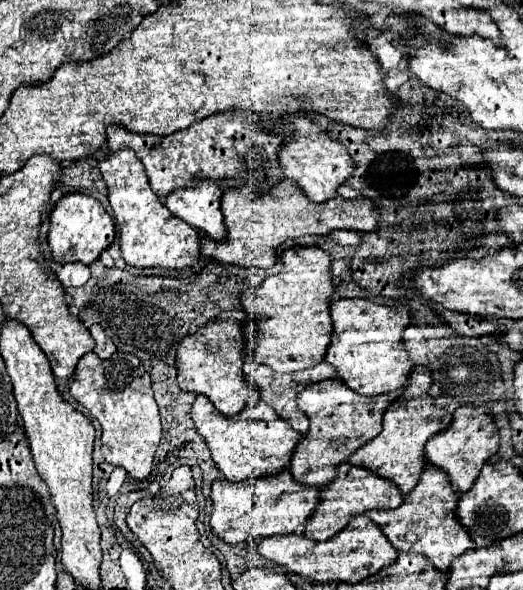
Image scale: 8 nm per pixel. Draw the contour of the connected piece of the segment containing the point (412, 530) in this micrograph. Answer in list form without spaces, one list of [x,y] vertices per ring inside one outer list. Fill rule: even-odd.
[[[426,468],[420,476],[418,486],[404,496],[404,502],[396,510],[388,512],[366,512],[370,520],[374,520],[380,530],[384,530],[386,538],[398,552],[420,552],[430,558],[430,562],[440,568],[440,572],[448,572],[454,558],[462,556],[468,548],[472,548],[472,538],[468,530],[456,522],[456,504],[460,500],[460,492],[448,484],[448,476],[438,468]]]

